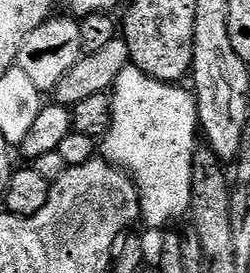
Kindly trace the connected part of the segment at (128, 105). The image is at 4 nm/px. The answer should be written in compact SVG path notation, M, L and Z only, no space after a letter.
M128 64L118 74L110 92L110 129L101 141L101 155L111 166L127 173L139 191L139 211L143 225L159 229L173 219L186 216L192 201L192 177L195 154L199 148L200 111L196 96L183 86L161 82L145 74L135 64Z

